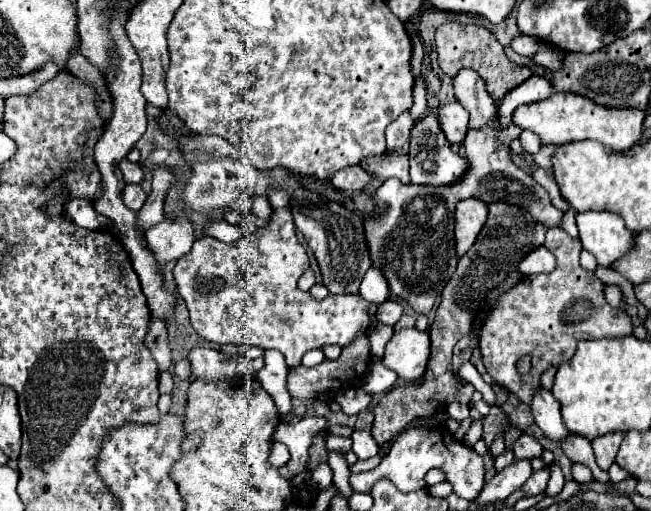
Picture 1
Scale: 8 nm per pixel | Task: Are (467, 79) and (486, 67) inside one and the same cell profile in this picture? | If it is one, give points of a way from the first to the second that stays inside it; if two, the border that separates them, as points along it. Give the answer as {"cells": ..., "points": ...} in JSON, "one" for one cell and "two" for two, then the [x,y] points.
{"cells":"two","points":[[453,79],[460,70],[475,70],[484,79],[488,94],[493,96],[498,105]]}

